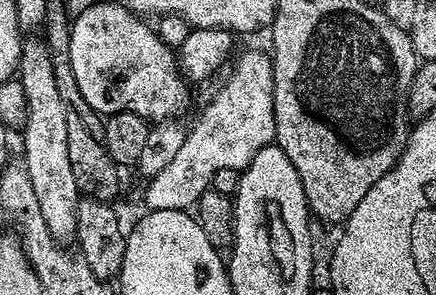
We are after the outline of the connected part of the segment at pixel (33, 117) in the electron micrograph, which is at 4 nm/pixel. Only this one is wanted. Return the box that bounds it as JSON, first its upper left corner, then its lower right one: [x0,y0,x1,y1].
[19,40,79,243]

